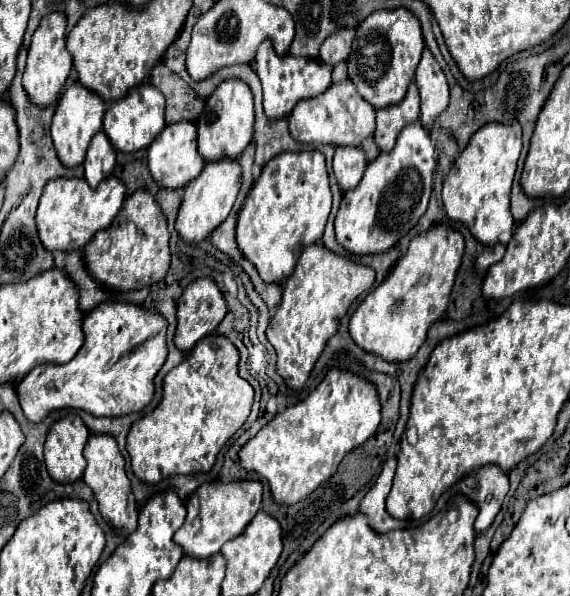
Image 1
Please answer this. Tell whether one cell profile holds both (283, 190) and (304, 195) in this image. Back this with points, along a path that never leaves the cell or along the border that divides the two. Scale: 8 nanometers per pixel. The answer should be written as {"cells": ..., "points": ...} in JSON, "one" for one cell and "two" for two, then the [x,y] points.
{"cells":"one","points":[[305,193]]}

